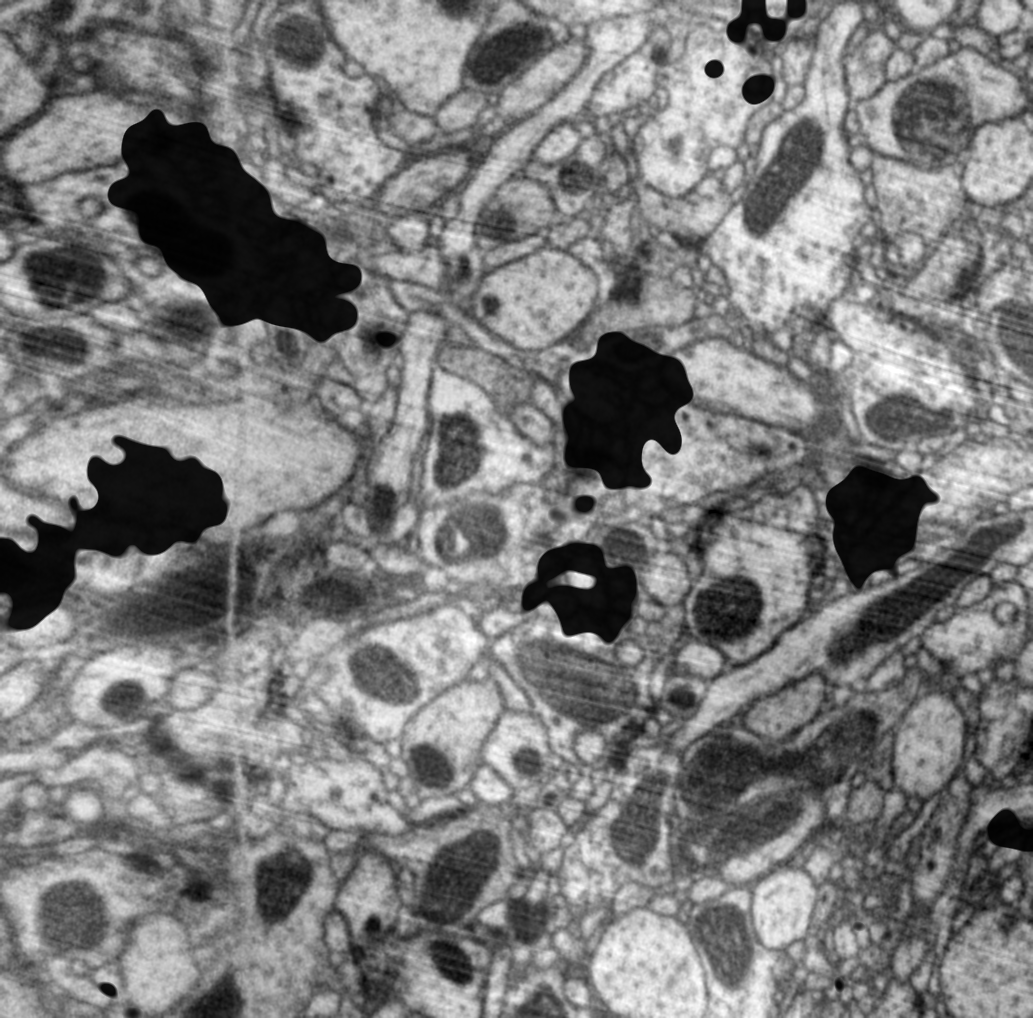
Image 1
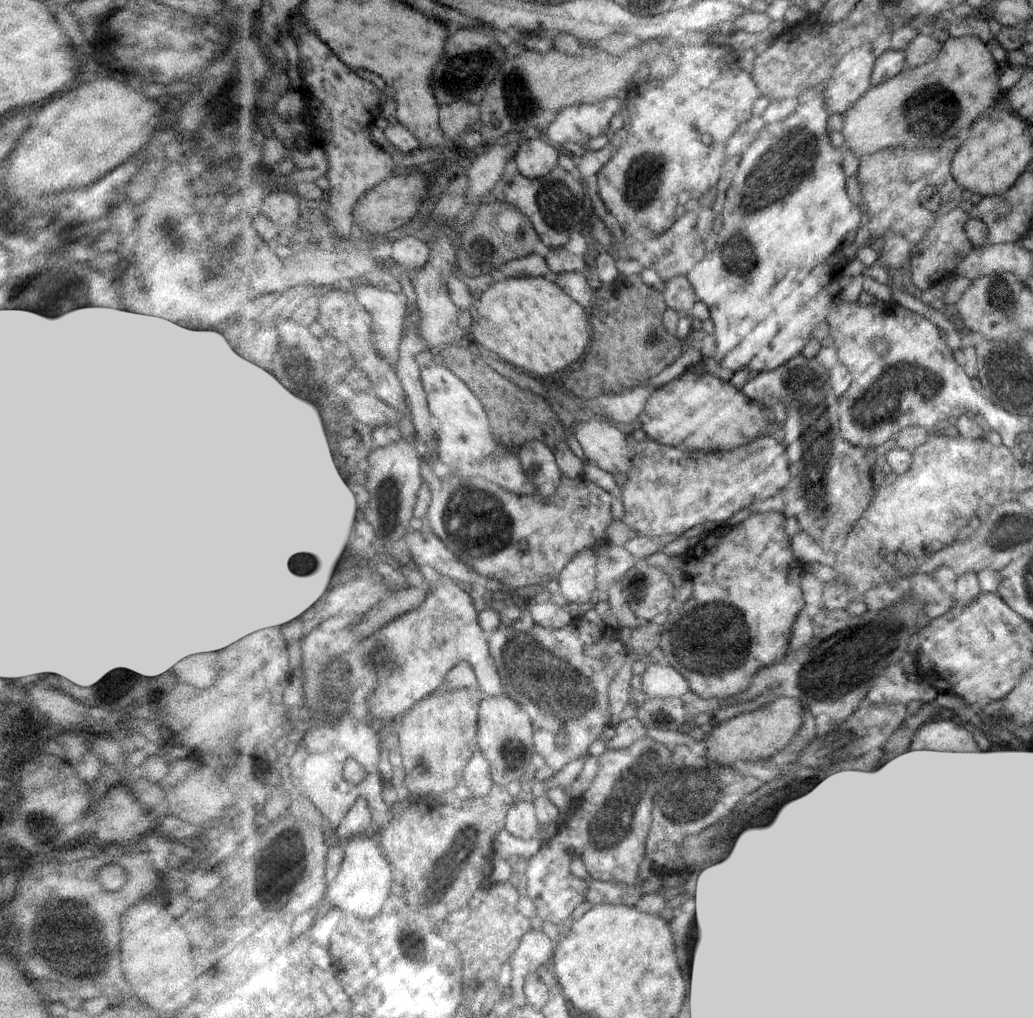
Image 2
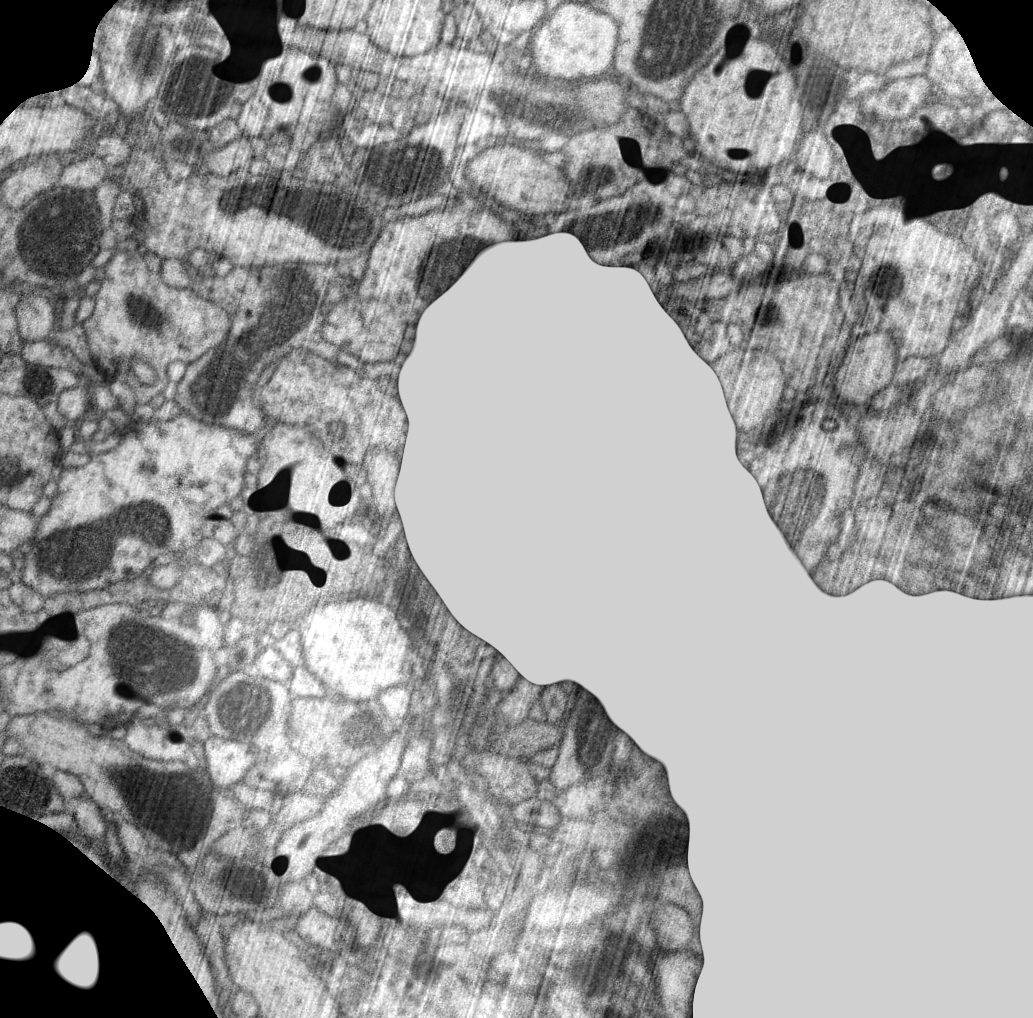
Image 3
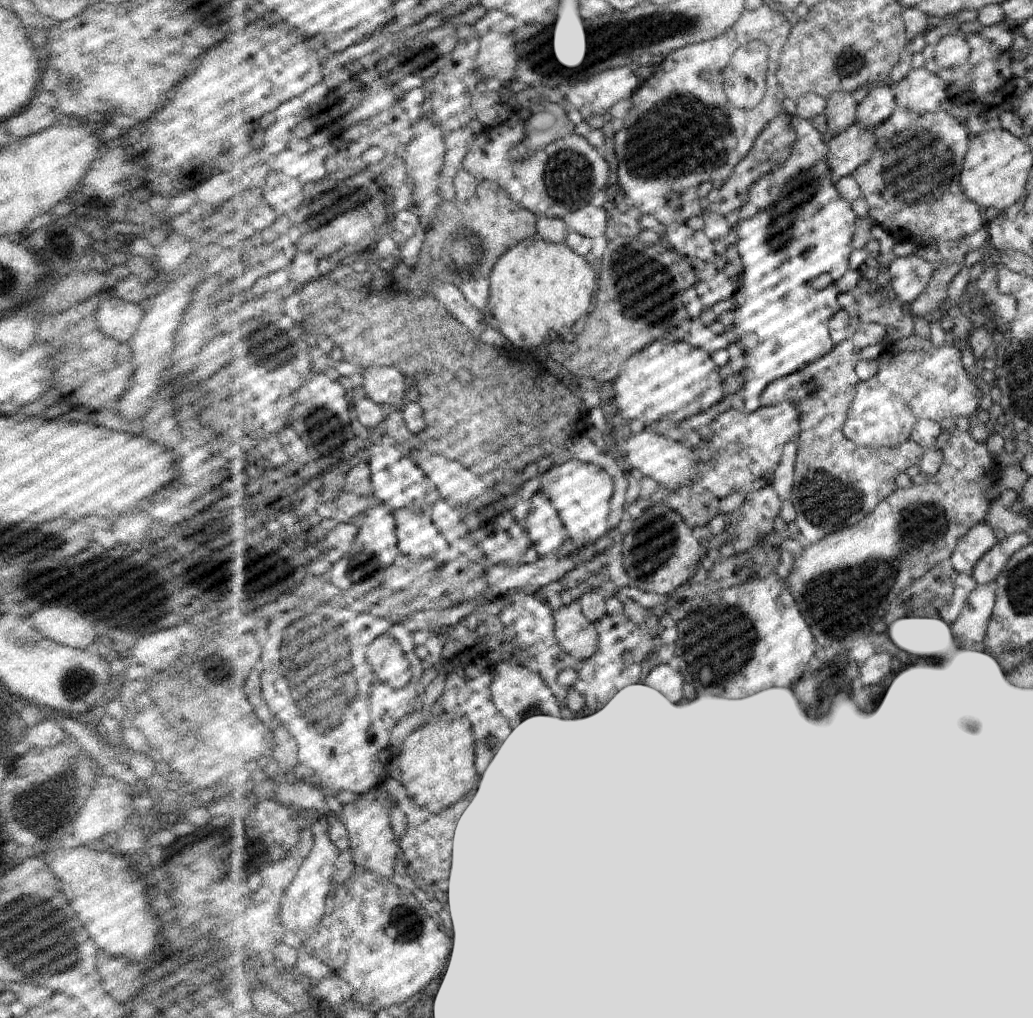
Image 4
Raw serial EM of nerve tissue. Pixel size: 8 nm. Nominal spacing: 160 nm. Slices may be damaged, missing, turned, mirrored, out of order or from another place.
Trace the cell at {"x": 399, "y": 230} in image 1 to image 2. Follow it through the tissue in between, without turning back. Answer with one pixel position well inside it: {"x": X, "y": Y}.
{"x": 411, "y": 252}

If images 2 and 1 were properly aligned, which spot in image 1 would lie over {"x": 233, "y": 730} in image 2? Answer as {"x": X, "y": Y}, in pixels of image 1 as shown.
{"x": 225, "y": 749}

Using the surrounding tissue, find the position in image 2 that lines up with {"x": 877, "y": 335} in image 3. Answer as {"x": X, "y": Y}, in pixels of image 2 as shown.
{"x": 380, "y": 892}

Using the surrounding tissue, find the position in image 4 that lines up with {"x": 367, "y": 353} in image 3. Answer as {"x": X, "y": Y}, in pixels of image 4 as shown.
{"x": 733, "y": 515}

